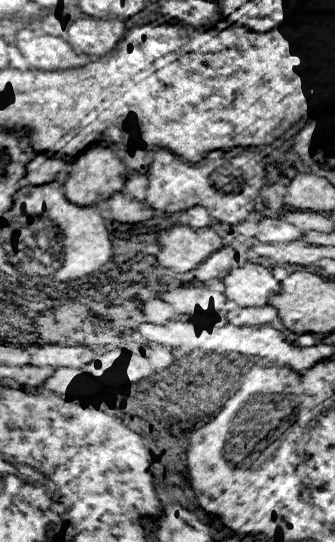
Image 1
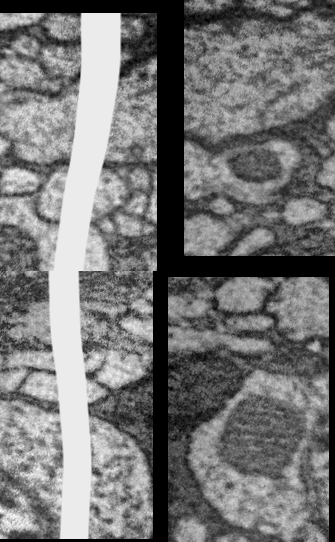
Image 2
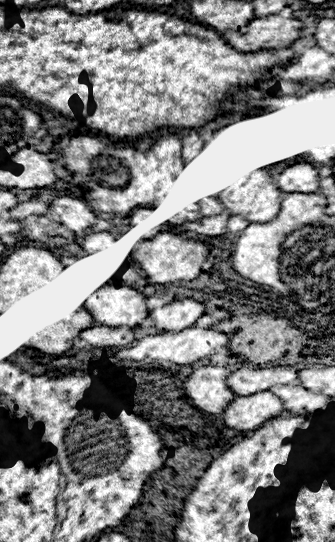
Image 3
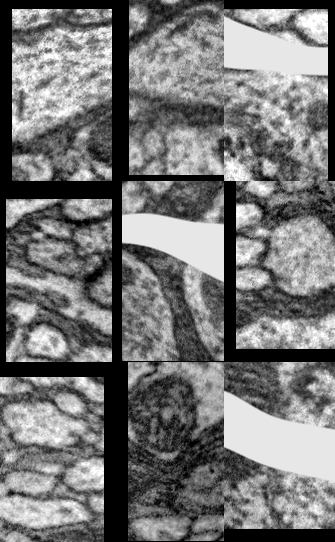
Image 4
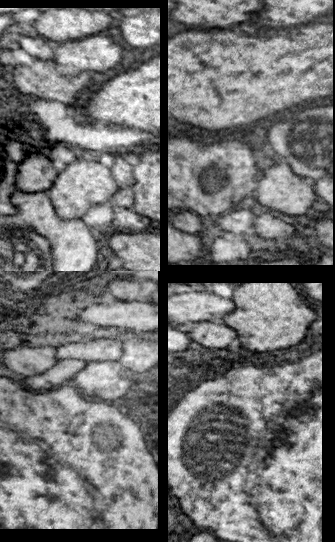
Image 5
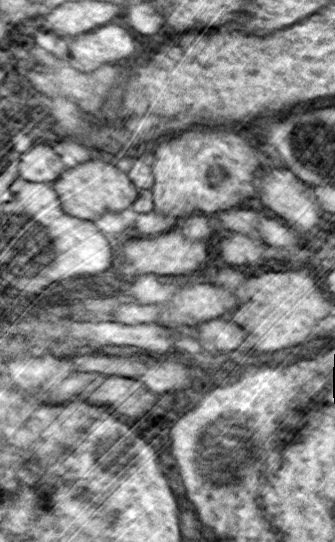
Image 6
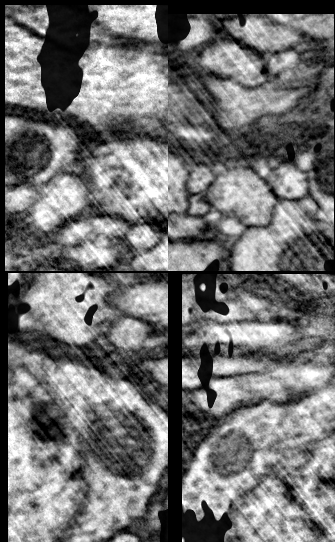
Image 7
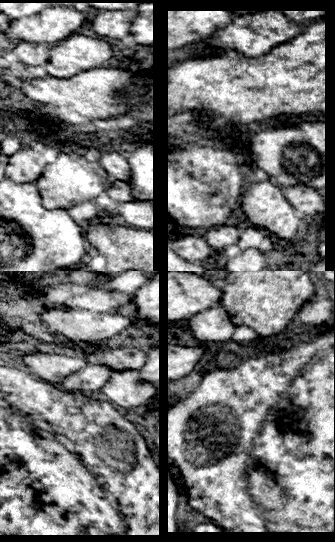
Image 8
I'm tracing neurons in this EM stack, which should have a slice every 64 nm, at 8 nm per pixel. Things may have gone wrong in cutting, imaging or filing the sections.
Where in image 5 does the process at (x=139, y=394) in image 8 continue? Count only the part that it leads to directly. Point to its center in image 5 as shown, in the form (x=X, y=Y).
(x=104, y=380)

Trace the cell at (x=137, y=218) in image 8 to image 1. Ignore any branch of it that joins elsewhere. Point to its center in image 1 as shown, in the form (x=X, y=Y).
(x=125, y=211)

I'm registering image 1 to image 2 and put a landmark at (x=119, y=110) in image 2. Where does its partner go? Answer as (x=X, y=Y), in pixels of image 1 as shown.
(x=115, y=86)

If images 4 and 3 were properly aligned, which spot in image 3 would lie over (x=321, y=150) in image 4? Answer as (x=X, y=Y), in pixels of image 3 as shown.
(x=234, y=504)

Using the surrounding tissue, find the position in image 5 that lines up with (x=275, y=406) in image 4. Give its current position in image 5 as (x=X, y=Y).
(x=254, y=452)

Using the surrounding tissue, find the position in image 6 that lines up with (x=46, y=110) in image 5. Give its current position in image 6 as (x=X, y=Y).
(x=57, y=103)

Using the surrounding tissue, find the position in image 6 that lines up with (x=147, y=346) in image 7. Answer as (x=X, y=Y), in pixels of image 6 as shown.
(x=196, y=352)

